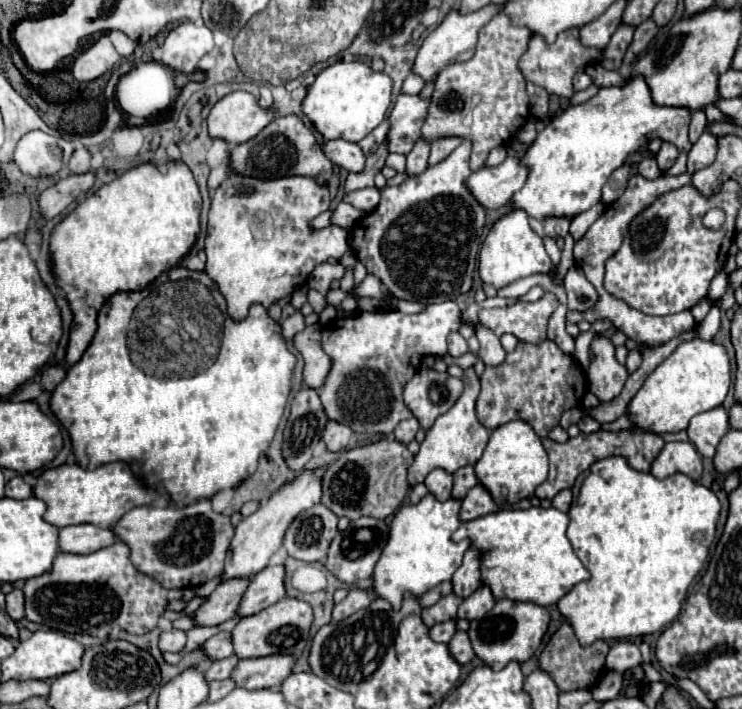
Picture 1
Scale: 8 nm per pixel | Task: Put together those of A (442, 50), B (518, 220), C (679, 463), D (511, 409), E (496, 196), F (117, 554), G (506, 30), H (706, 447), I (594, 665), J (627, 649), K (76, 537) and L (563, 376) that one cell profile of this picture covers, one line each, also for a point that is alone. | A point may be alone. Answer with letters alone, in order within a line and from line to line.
A
B
C
D L
E
F
G
H
I
J
K

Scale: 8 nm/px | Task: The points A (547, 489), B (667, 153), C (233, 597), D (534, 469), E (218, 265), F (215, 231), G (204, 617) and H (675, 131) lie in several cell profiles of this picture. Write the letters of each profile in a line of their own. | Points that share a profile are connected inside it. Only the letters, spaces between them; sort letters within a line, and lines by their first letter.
A
B
C G
D
E F
H

